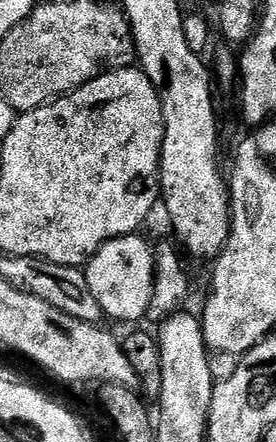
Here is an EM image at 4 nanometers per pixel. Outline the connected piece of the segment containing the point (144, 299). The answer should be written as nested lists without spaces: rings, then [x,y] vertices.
[[[141,235],[121,236],[115,240],[109,240],[86,265],[84,265],[84,275],[88,282],[88,290],[92,290],[92,298],[102,308],[103,317],[111,316],[114,320],[146,320],[146,312],[150,309],[152,302],[152,290],[154,289],[154,254],[155,249],[150,248],[146,240],[141,240]]]

